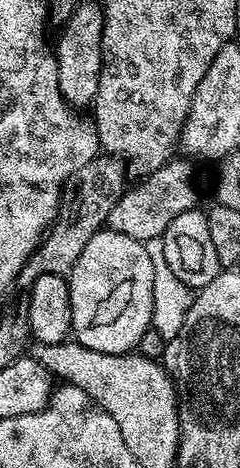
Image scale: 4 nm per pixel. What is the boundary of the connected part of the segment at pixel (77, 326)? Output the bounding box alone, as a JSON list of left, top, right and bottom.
[69,230,153,354]

